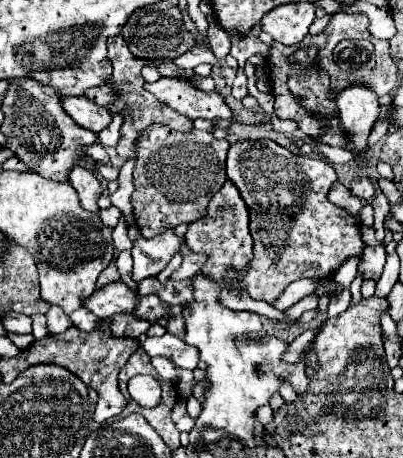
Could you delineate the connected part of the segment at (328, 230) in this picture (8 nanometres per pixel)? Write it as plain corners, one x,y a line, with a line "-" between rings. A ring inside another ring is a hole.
269,138
241,140
231,144
227,152
227,176
239,188
251,216
253,234
253,260
243,276
243,284
253,300
263,300
273,304
281,292
299,278
325,278
335,274
345,260
359,256
363,252
361,224
347,210
329,202
327,192
337,180
333,166
315,156
299,156
291,150
279,146

